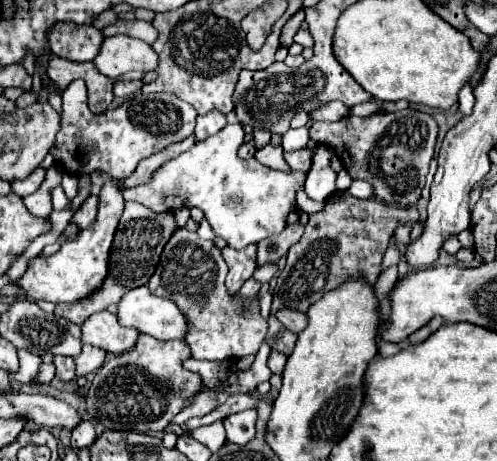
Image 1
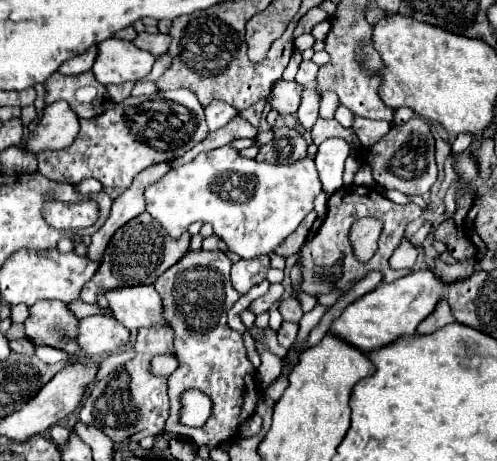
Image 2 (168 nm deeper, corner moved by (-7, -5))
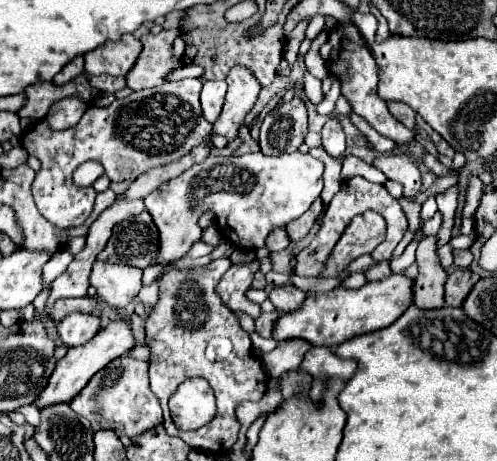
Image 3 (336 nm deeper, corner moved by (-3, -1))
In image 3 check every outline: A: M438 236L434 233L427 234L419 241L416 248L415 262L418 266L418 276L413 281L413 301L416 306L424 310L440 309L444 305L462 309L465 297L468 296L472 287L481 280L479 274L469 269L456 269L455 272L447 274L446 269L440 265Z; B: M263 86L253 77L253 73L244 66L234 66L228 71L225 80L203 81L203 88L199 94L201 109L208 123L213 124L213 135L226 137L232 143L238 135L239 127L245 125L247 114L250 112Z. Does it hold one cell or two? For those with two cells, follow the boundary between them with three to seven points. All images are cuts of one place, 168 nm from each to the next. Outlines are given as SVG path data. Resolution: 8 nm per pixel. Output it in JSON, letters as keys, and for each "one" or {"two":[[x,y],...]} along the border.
{"A":{"two":[[449,274],[444,282],[443,299],[445,304]]},"B":{"two":[[225,80],[224,102],[219,116],[213,125]]}}

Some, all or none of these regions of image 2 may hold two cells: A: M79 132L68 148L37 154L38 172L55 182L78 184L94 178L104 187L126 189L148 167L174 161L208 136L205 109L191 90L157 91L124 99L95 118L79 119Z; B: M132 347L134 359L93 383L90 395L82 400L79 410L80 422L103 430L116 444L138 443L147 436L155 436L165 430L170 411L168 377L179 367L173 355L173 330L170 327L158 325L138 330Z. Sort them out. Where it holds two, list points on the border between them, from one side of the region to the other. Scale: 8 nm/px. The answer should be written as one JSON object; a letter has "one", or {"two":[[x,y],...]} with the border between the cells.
{"A":"one","B":{"two":[[172,355],[157,354],[150,361],[150,368],[157,375],[165,375],[167,377]]}}

